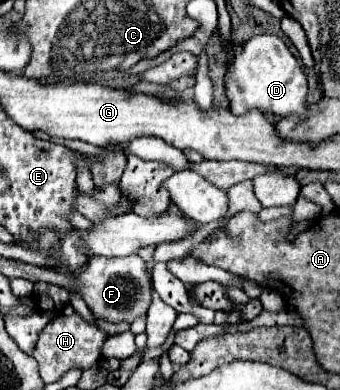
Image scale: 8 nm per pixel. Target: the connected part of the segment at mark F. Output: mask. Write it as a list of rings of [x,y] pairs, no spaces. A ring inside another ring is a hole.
[[[139,255],[127,257],[91,257],[85,273],[79,275],[77,293],[87,301],[89,309],[109,321],[129,321],[133,323],[139,315],[147,313],[151,305],[151,277],[145,271],[145,261]]]

